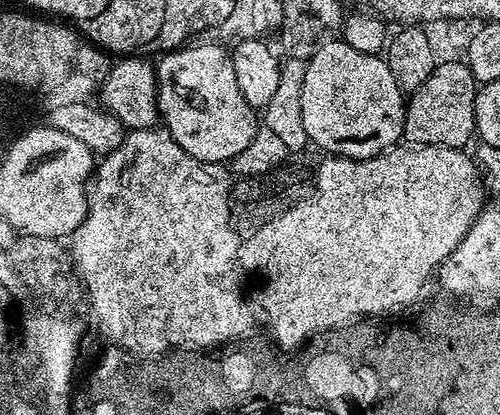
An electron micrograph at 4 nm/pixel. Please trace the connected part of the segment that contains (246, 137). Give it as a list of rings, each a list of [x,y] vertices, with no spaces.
[[[218,42],[199,43],[196,47],[184,45],[177,51],[168,51],[153,71],[153,82],[157,88],[159,119],[162,126],[193,157],[202,163],[230,164],[241,149],[246,149],[249,141],[253,141],[257,130],[257,115],[250,105],[241,97],[241,89],[237,89],[237,76],[233,73],[231,56],[226,46]]]

